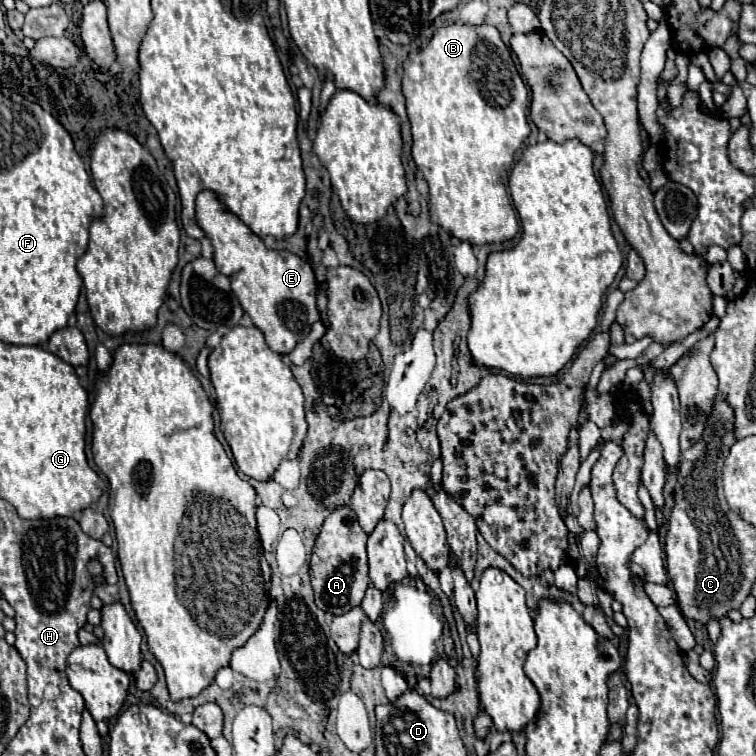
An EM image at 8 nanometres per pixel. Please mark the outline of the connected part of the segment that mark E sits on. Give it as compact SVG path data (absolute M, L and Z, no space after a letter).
M213 192L197 196L197 222L213 244L213 260L219 272L231 280L233 294L263 332L267 346L277 354L291 354L311 332L311 324L321 318L317 310L317 280L311 264L287 250L267 250L247 224L223 210Z

